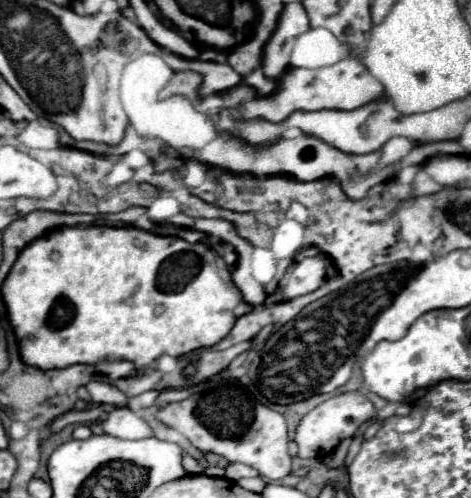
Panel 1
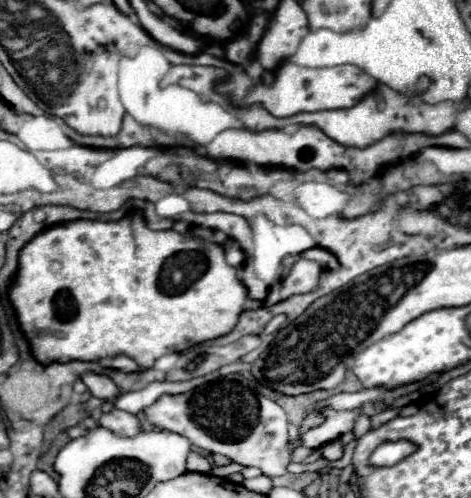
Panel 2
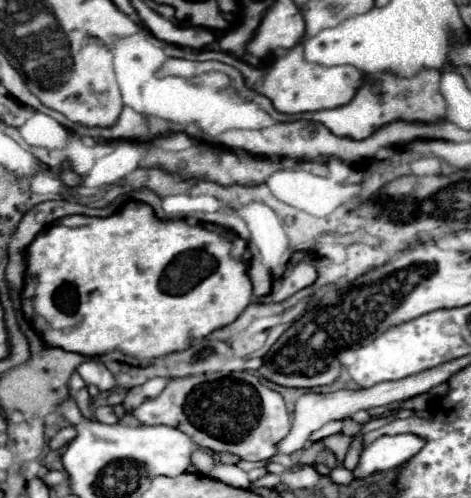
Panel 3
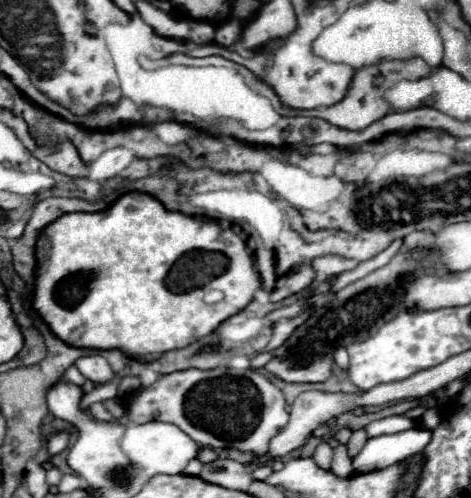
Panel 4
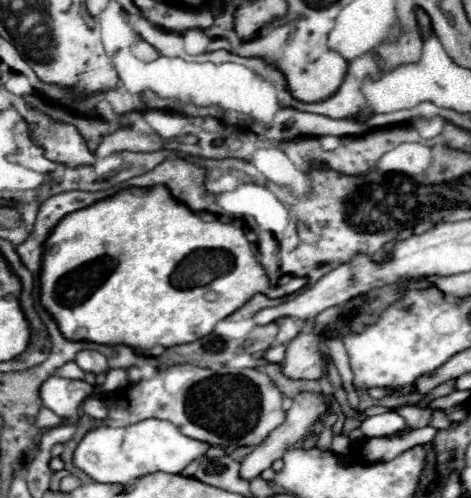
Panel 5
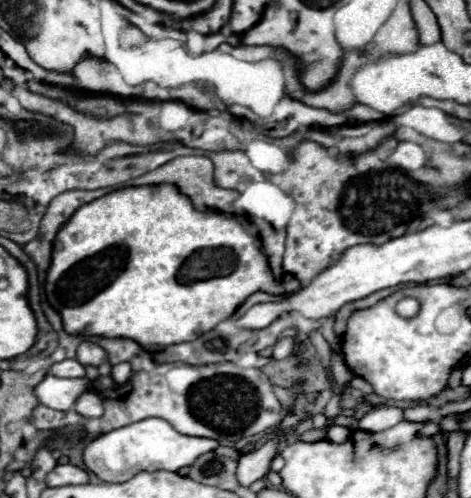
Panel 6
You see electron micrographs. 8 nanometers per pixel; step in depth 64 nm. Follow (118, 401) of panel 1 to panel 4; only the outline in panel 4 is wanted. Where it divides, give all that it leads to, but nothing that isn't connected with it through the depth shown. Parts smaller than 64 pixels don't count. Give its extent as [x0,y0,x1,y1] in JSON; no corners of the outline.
[76,354,114,384]

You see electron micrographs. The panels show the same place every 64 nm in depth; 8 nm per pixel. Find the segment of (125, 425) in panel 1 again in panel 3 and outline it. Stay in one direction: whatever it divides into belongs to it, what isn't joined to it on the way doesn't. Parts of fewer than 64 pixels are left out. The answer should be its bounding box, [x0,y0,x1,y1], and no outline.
[94,404,120,424]

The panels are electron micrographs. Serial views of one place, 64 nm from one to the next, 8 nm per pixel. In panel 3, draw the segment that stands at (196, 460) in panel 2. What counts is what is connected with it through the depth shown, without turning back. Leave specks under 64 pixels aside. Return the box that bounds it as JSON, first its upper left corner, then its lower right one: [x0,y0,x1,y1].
[192,448,214,474]

